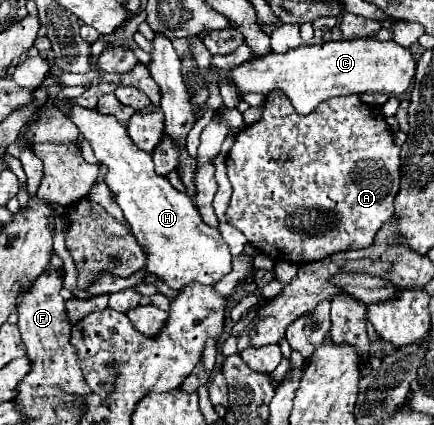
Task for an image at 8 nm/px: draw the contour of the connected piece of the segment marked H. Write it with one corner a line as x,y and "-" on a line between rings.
72,102
64,116
78,126
82,140
92,146
96,160
108,168
104,182
110,188
114,202
122,208
134,238
144,246
148,254
146,270
150,274
162,278
170,288
180,290
192,280
200,284
216,284
232,270
230,250
220,232
202,222
196,206
184,192
178,192
166,176
156,174
152,154
136,148
126,128
116,118

